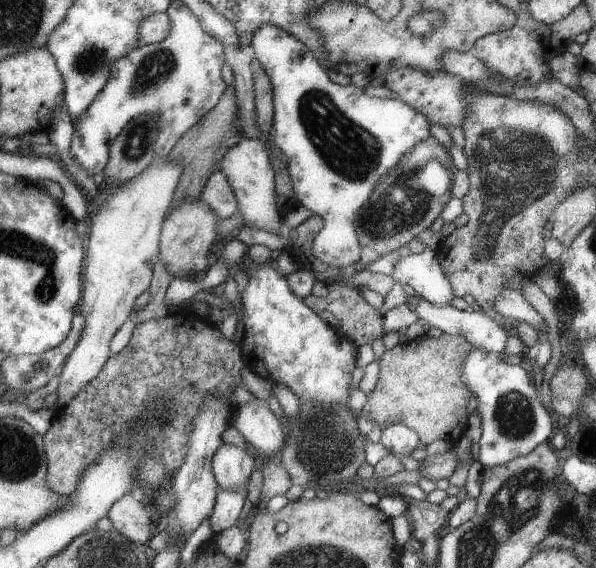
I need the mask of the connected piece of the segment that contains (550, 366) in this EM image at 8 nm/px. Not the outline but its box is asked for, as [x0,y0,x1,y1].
[519,278,562,415]

